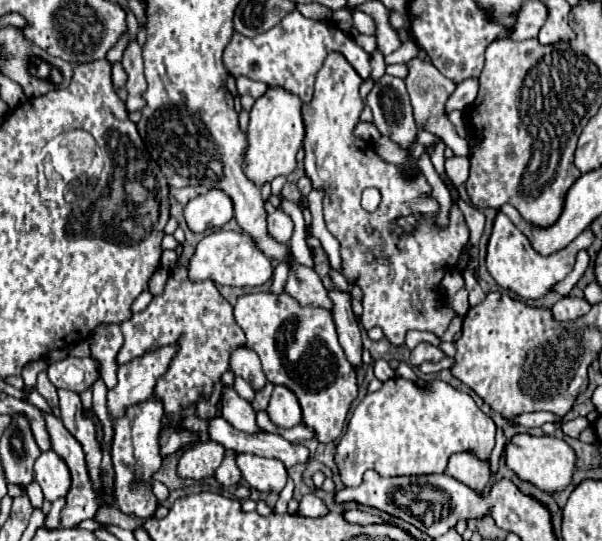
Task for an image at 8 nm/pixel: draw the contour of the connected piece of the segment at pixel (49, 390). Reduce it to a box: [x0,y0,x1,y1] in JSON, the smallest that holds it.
[36,371,58,415]

